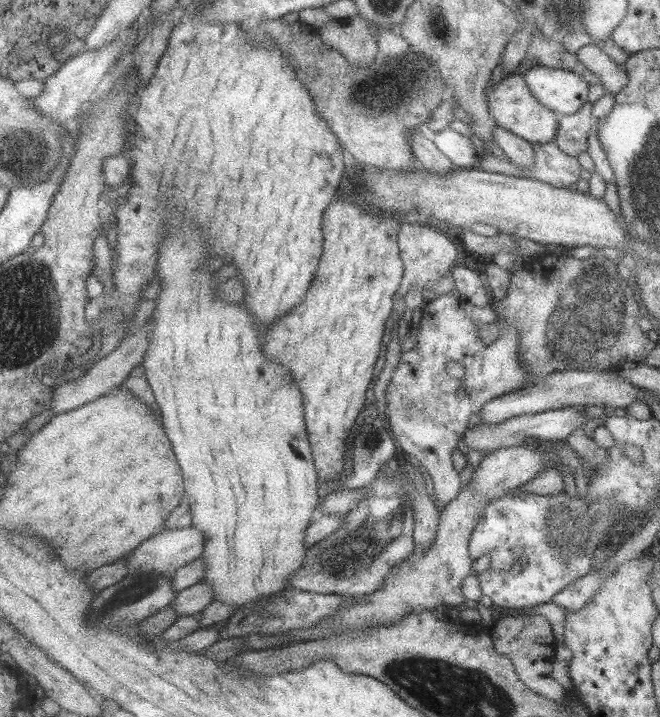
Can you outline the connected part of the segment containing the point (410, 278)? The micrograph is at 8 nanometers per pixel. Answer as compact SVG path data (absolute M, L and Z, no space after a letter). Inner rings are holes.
M402 223L398 232L398 249L401 253L402 264L405 270L402 274L399 296L403 296L411 286L419 288L420 291L428 290L429 286L437 282L440 276L448 272L451 265L455 265L457 250L447 234L440 234L435 224L425 223Z

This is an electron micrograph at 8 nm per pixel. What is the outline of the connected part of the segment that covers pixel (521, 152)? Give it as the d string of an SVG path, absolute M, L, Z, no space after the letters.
M494 126L493 142L498 152L503 154L503 157L511 164L514 164L514 166L518 166L518 168L532 168L532 165L535 164L532 144L527 142L527 140L507 132L500 126Z

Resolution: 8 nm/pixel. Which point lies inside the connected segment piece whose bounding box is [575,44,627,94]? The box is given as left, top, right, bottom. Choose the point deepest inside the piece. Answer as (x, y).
(612, 78)

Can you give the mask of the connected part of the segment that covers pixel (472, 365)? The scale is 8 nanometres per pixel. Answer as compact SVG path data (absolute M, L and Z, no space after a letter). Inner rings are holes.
M452 293L435 295L432 299L426 300L421 308L415 342L414 345L408 344L403 347L402 352L399 353L399 361L385 388L385 407L381 416L385 418L384 426L389 429L389 433L395 440L399 457L413 460L419 466L423 466L433 481L435 497L441 505L445 506L460 492L461 482L458 472L452 467L452 459L457 456L456 444L467 428L469 416L479 412L488 400L519 390L534 379L517 358L516 330L510 324L506 324L502 318L498 318L491 305L479 308L467 303L461 296L455 297ZM489 323L500 324L500 335L494 342L484 345L477 338L477 329L482 324ZM450 360L456 360L463 365L463 376L453 378L446 371L445 362Z

